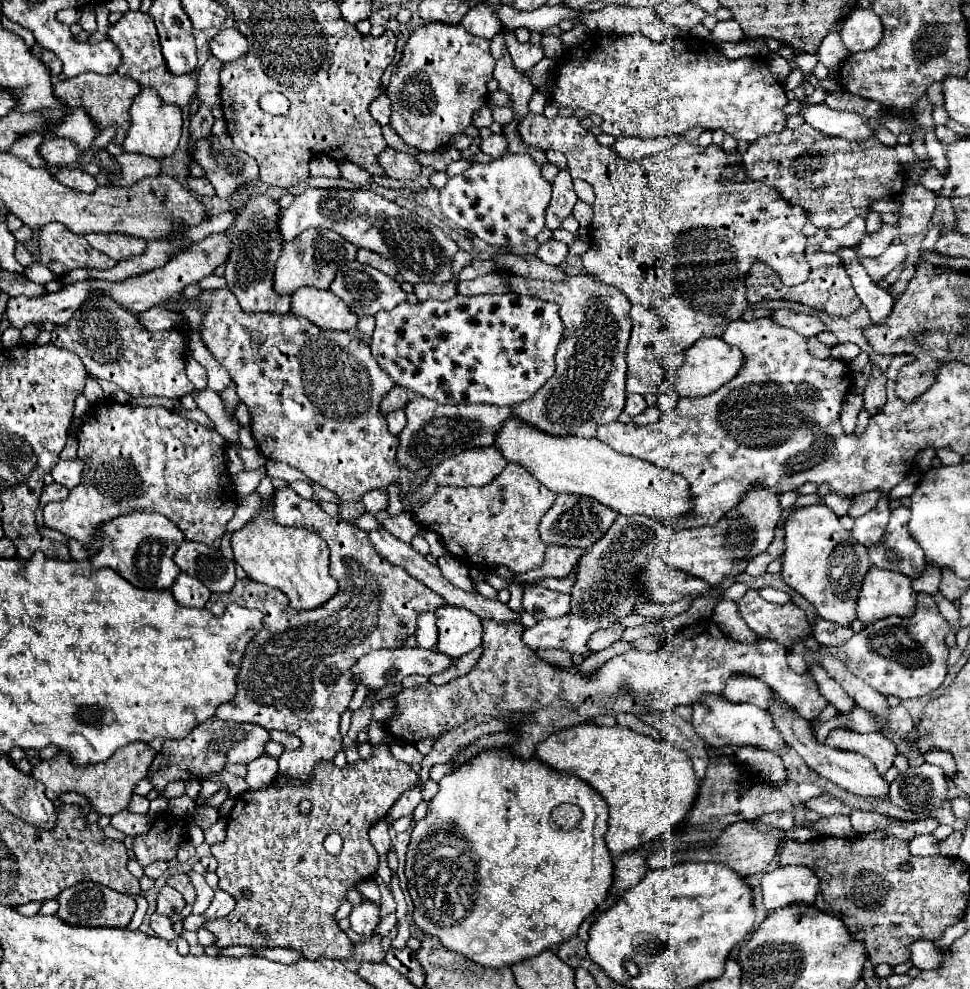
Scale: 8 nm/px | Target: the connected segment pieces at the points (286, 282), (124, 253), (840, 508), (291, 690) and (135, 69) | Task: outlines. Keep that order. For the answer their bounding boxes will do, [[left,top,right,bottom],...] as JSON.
[[273,230,357,294],[85,234,147,262],[825,494,851,516],[207,486,445,786],[107,12,197,108]]

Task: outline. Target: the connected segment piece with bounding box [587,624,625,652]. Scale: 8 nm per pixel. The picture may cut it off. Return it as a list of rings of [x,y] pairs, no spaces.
[[[615,624],[615,626],[605,628],[605,630],[597,630],[597,632],[593,632],[593,636],[589,638],[587,646],[589,646],[589,650],[599,652],[599,650],[603,650],[603,648],[611,646],[613,642],[621,640],[623,632],[625,632],[625,626],[621,626],[621,624]]]

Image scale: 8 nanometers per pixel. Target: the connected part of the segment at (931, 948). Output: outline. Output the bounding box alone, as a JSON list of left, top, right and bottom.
[909,938,945,970]

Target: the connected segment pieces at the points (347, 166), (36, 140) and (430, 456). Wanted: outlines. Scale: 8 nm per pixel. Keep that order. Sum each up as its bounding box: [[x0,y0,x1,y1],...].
[[337,162,373,186],[11,134,49,168],[397,396,511,470]]

